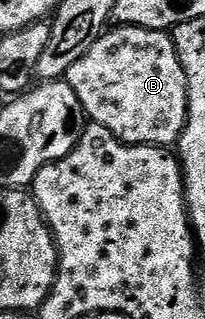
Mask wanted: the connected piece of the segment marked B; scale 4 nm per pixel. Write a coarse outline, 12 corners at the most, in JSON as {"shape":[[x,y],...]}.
{"shape":[[118,25],[64,81],[122,142],[173,148],[186,74],[167,32]]}

